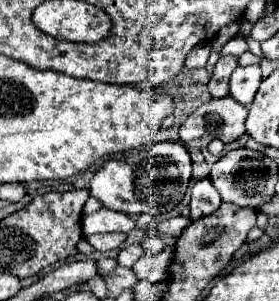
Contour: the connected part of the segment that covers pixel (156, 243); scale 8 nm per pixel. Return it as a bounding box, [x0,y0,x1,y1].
[141,235,167,253]

